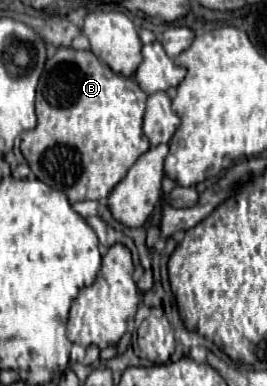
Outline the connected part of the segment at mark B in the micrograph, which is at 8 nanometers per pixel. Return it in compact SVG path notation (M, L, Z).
M60 47L54 57L44 65L38 89L36 89L36 115L38 125L22 133L20 151L28 161L32 173L48 183L52 189L66 193L68 201L102 199L108 197L118 181L122 181L134 161L150 149L148 139L142 133L142 117L148 95L136 81L114 75L104 67L92 51L76 51L72 47Z

